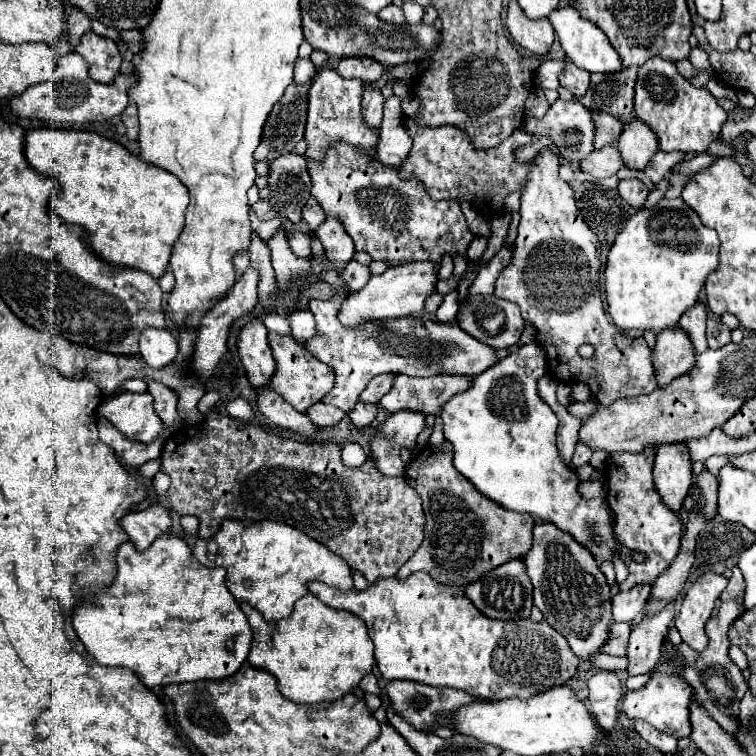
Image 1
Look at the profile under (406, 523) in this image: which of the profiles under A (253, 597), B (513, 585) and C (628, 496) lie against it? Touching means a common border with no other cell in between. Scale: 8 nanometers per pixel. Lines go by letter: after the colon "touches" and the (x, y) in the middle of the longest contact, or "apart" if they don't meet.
A: touches (294, 528)
B: apart
C: apart

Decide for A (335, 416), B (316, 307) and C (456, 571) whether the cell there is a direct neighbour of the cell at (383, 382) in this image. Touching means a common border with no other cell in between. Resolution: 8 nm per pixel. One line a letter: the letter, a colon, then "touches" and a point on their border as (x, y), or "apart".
A: apart
B: touches (370, 381)
C: apart

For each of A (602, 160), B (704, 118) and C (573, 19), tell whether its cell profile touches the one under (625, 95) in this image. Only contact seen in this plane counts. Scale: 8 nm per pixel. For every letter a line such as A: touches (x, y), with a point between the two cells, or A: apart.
A: apart
B: touches (633, 91)
C: touches (607, 73)

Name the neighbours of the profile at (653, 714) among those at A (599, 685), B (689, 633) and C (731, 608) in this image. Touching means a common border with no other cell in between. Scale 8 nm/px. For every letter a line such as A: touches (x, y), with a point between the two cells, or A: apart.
A: touches (619, 704)
B: apart
C: touches (688, 684)

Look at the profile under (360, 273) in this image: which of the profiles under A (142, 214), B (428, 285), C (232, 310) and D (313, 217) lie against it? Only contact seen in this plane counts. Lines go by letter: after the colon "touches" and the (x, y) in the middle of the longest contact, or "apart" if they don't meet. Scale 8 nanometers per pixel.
A: apart
B: touches (361, 288)
C: apart
D: apart

